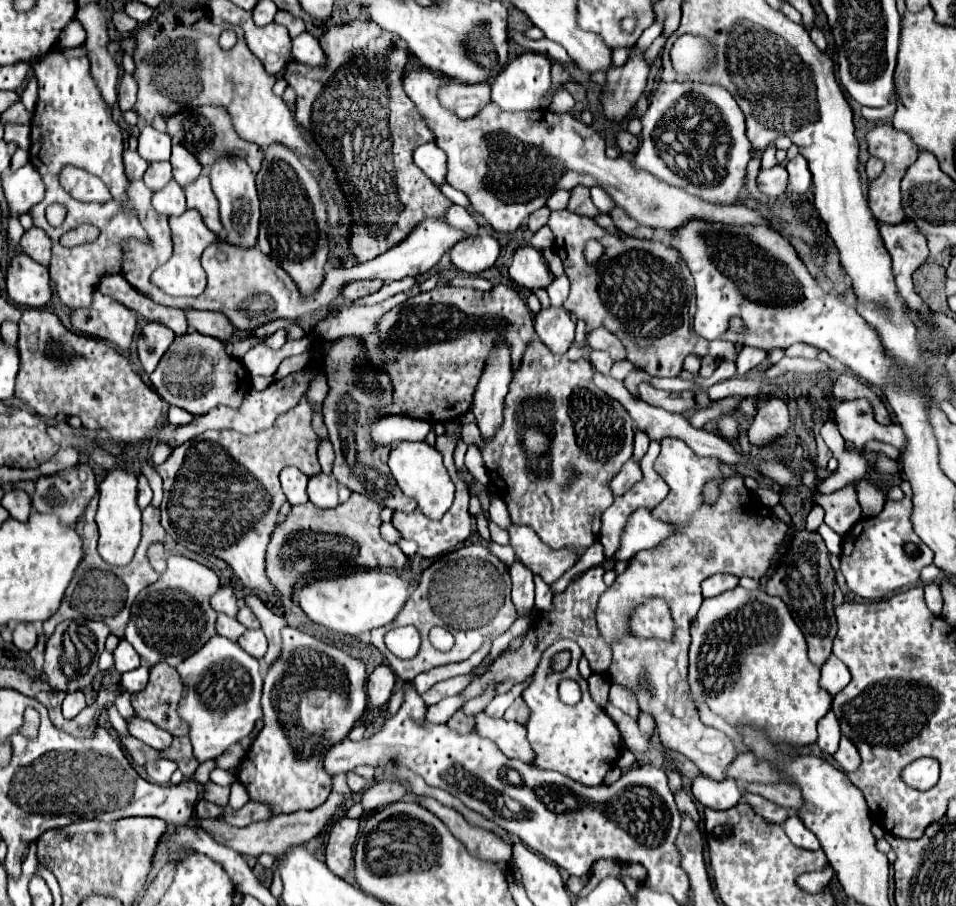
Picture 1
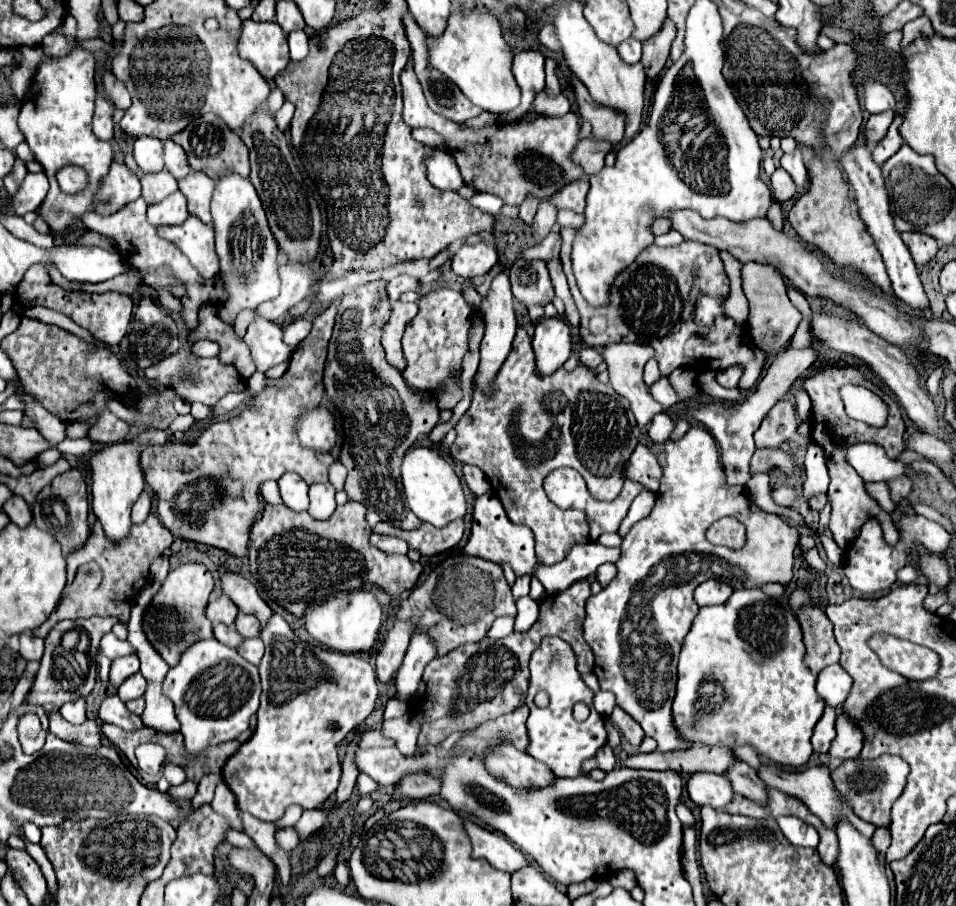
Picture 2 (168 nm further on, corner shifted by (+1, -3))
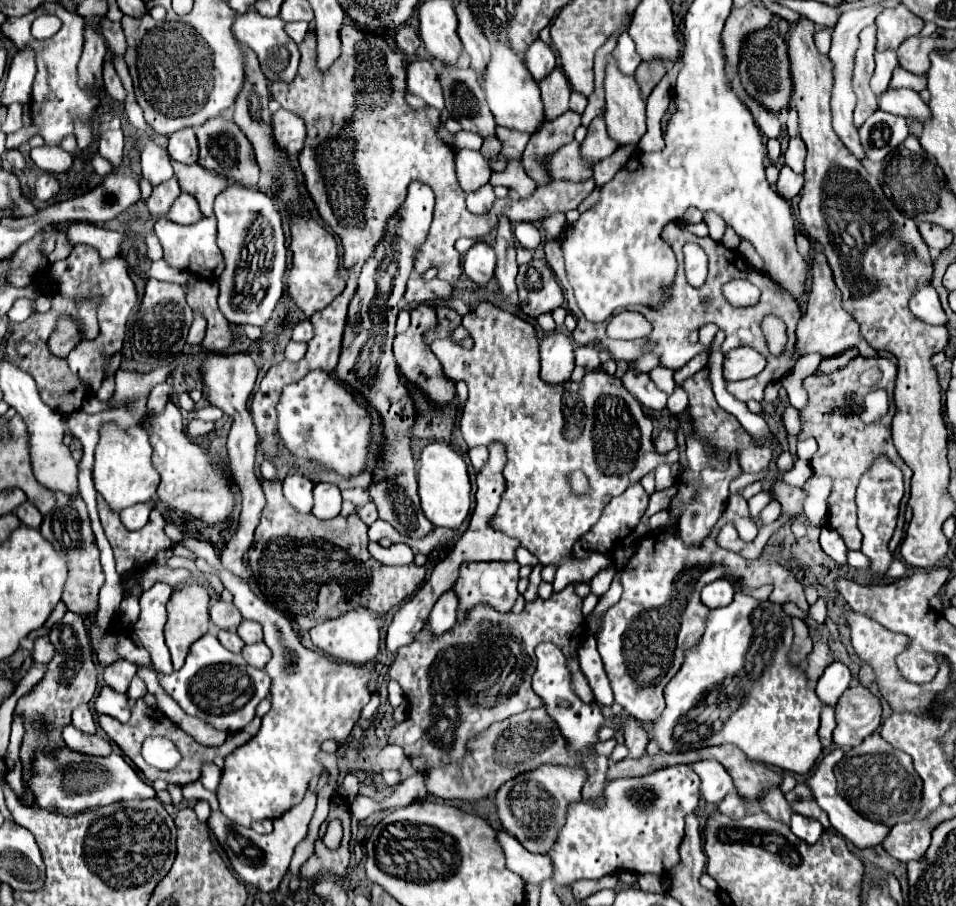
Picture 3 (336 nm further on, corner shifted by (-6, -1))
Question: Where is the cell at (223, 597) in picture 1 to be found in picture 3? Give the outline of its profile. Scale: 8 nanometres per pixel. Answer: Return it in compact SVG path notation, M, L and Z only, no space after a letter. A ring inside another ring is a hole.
M216 600L210 606L210 618L212 624L222 630L236 630L238 624L242 622L240 610L232 602L224 602L224 600Z

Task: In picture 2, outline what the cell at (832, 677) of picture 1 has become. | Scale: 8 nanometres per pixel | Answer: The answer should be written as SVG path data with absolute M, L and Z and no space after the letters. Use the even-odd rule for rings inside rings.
M831 664L827 668L823 668L817 676L817 692L819 696L833 708L841 708L843 700L849 696L849 690L853 686L851 676L839 666L839 664Z

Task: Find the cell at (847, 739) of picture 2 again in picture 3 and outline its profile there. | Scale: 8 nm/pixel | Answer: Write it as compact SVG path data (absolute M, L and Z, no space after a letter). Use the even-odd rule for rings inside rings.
M854 686L850 690L846 690L846 694L842 694L840 702L836 704L836 730L834 730L834 744L838 748L854 748L858 744L864 742L864 738L868 738L870 734L874 734L880 728L880 700L876 694L872 694L868 688L864 686Z

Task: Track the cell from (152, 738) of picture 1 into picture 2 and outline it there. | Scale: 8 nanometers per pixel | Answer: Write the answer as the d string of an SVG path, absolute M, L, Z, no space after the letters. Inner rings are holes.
M107 694L105 696L105 700L99 706L99 718L103 722L115 724L115 726L119 726L123 730L135 730L135 728L143 726L141 718L135 716L133 712L129 712L127 706L119 700L117 694Z

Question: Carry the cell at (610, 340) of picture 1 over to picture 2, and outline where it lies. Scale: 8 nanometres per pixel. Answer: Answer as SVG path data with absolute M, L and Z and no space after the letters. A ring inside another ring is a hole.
M619 342L619 344L605 346L601 350L601 354L609 366L609 380L611 380L613 390L631 402L631 410L637 418L639 428L645 428L651 422L651 418L663 410L663 406L649 394L649 386L643 382L643 366L649 358L653 358L655 350L647 344L623 344L623 342Z

